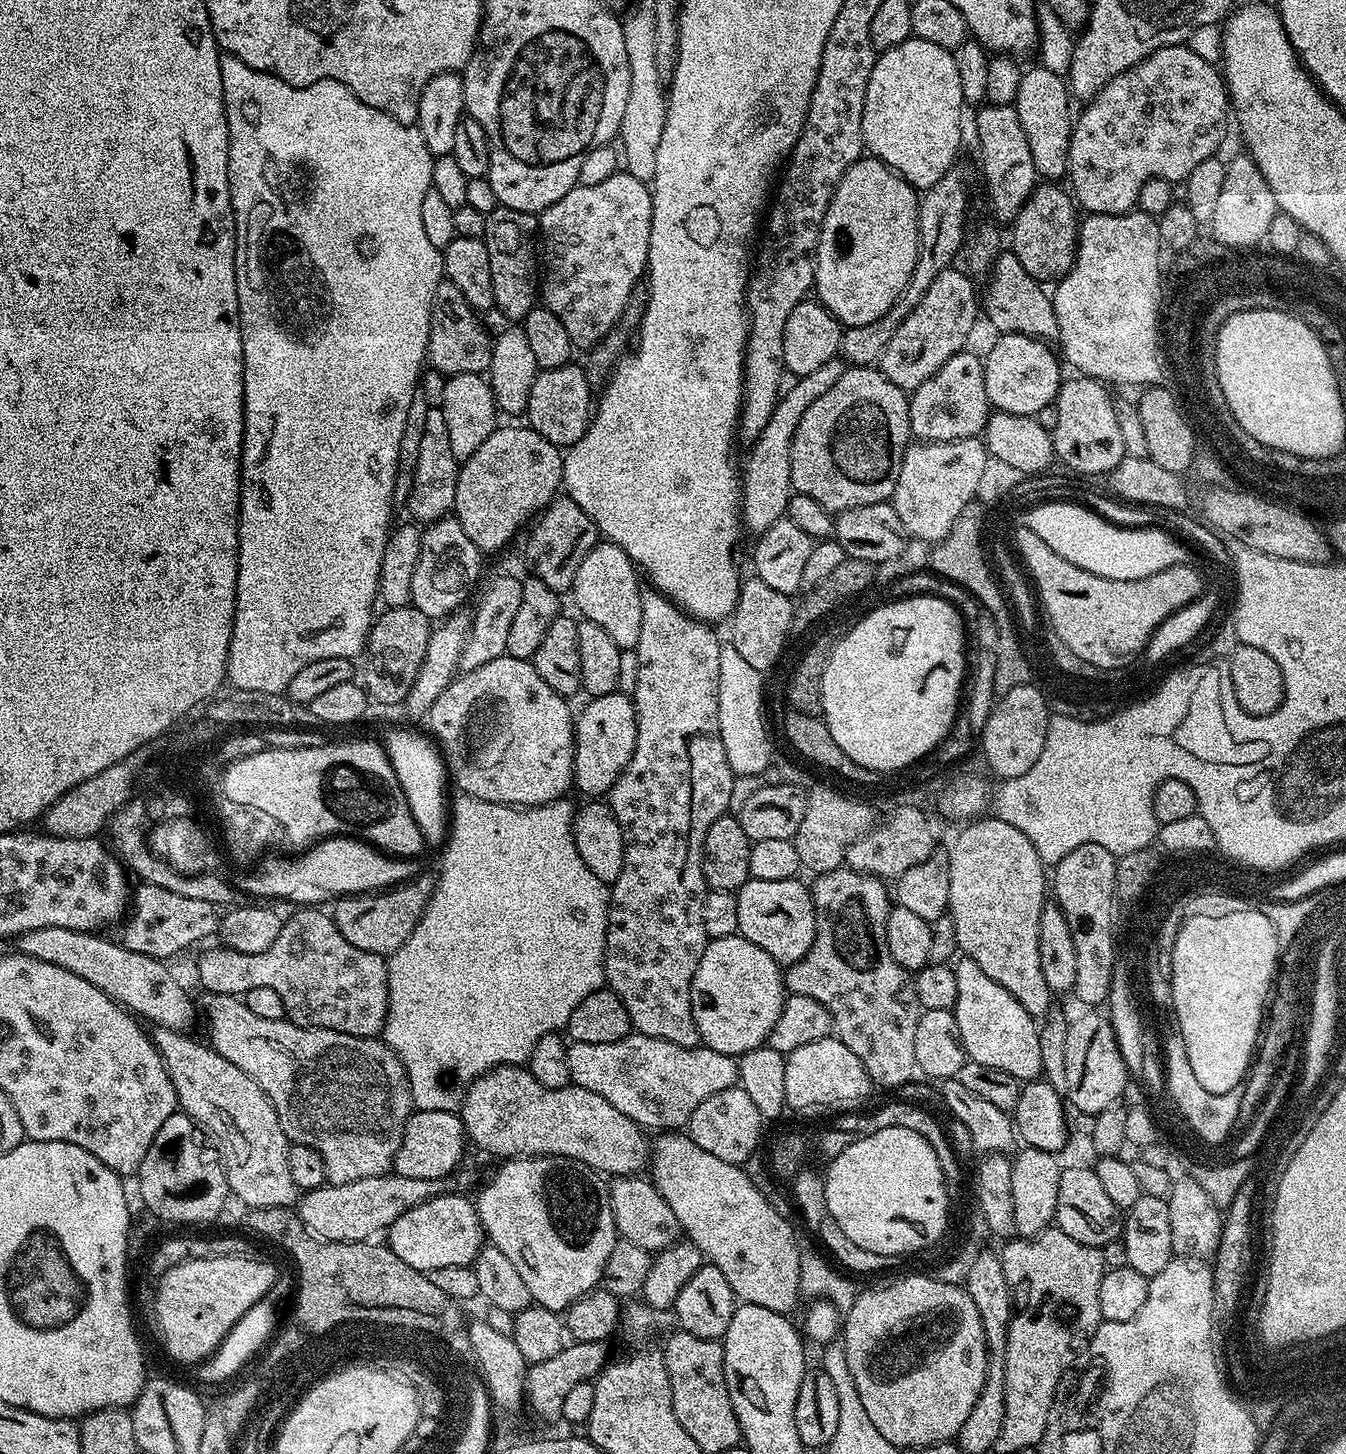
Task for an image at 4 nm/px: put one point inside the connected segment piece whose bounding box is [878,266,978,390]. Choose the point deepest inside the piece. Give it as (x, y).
(937, 328)

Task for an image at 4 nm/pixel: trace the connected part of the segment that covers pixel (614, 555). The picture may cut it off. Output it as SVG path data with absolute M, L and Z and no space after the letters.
M598 542L582 558L578 574L574 574L571 599L576 599L576 608L583 619L602 626L606 634L622 650L635 649L638 633L642 631L642 584L636 581L637 565L622 550L622 546L607 542Z

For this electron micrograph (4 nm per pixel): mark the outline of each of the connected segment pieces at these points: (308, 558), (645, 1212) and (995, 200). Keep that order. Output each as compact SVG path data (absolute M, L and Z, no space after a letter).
M224 54L224 55L221 55L221 57L220 57L220 69L221 69L221 70L222 70L222 94L223 94L223 95L224 95L224 109L225 109L225 110L226 110L226 122L227 122L227 123L228 123L228 177L229 177L229 178L230 178L230 198L231 198L231 199L232 199L232 213L233 213L233 214L234 214L234 218L235 218L235 219L236 219L236 285L237 285L237 286L238 286L238 306L239 306L239 307L240 307L240 329L241 329L241 330L242 330L242 358L243 358L243 359L244 359L244 449L243 449L243 450L242 450L242 454L241 454L241 455L240 455L240 549L239 549L239 550L238 550L238 562L237 562L237 563L236 563L236 613L235 613L235 614L234 614L234 622L233 622L233 623L232 623L232 637L231 637L231 638L230 638L230 650L229 650L229 651L228 651L228 674L227 674L227 677L226 677L226 680L227 680L227 683L228 683L228 684L229 684L229 685L231 685L231 687L232 687L232 688L233 688L233 689L242 689L242 690L258 690L258 691L259 691L259 693L271 693L271 694L280 694L280 693L283 693L283 694L284 694L284 693L287 693L287 690L288 690L288 687L289 687L289 686L290 686L290 682L291 682L291 680L293 680L293 679L294 679L294 674L298 674L298 670L302 670L302 666L306 666L306 665L307 665L307 664L308 664L308 663L309 663L309 662L319 662L319 660L321 660L321 658L346 658L346 659L347 659L347 660L352 660L352 659L353 659L353 658L356 658L356 655L358 655L358 654L359 654L359 652L360 652L360 655L361 655L361 653L363 653L363 652L364 652L364 651L365 651L365 648L366 648L366 645L367 645L367 642L368 642L368 632L369 632L369 631L370 631L370 629L372 629L372 622L373 622L373 619L374 619L374 611L373 611L373 612L372 612L372 603L374 603L374 602L375 602L375 603L377 603L377 600L378 600L378 593L379 593L379 591L380 591L380 567L381 567L381 566L382 566L382 554L383 554L383 553L384 553L384 547L385 547L385 546L386 546L386 542L387 542L387 541L388 541L388 534L389 534L389 531L390 531L390 525L391 525L391 524L392 524L392 523L393 523L393 520L392 520L392 508L393 508L393 504L394 504L394 501L393 501L393 498L392 498L392 491L393 491L393 490L394 490L394 486L395 486L395 485L396 485L396 471L397 471L397 470L398 470L398 442L402 442L402 430L403 430L403 428L404 428L404 427L406 427L406 414L407 414L407 413L408 413L408 412L409 412L409 411L410 411L410 402L414 402L414 398L415 398L415 397L416 397L416 395L417 395L417 394L418 394L418 385L419 385L419 384L420 384L420 383L421 383L421 375L422 375L422 365L423 365L423 364L424 364L424 363L425 363L425 360L426 360L426 357L427 357L427 354L428 354L428 335L429 335L429 334L430 334L430 314L431 314L431 313L432 313L432 299L433 299L433 298L434 298L434 290L435 290L435 289L436 289L436 287L437 287L437 286L439 286L439 284L440 284L440 282L441 282L441 280L443 280L443 279L445 279L445 274L444 274L444 257L443 257L443 255L442 255L442 252L441 252L441 249L438 249L438 248L436 248L436 247L434 247L434 246L433 246L433 244L432 244L432 243L431 243L431 242L430 242L430 238L426 238L426 230L422 230L422 198L423 198L423 196L424 196L424 195L425 195L425 194L426 194L426 190L430 190L430 189L431 189L431 188L432 188L432 162L433 162L433 159L434 159L434 157L433 157L433 154L432 154L432 152L431 152L431 151L430 151L430 149L429 149L429 148L428 148L428 147L427 147L427 146L426 146L426 138L422 138L422 134L421 134L421 133L420 133L420 129L419 129L419 128L417 128L417 127L415 127L415 126L413 126L413 125L410 125L410 124L399 124L399 123L398 123L398 121L396 121L396 120L395 120L395 119L394 119L394 118L390 118L390 114L386 114L386 113L385 113L385 112L383 112L383 111L382 111L382 110L374 110L374 106L366 106L366 102L362 102L362 101L361 101L361 100L360 100L360 99L358 99L358 98L357 98L357 97L356 97L356 95L355 95L355 94L353 94L353 93L352 93L352 92L351 92L351 91L350 91L350 89L349 89L349 88L348 88L348 87L347 87L347 86L346 86L346 85L345 85L345 84L343 84L343 83L342 83L342 82L338 82L338 81L337 81L337 80L319 80L319 81L318 81L318 82L314 82L314 83L313 83L313 84L311 84L311 86L309 86L309 87L308 87L308 88L295 88L295 87L294 87L294 86L290 86L290 85L289 85L289 84L287 84L287 83L286 83L286 82L282 82L282 78L278 78L278 77L277 77L277 76L272 76L272 75L270 75L270 73L269 73L269 72L259 72L259 71L258 71L258 70L254 70L254 69L253 69L253 68L251 68L251 67L250 67L250 66L246 66L246 62L242 62L242 58L238 58L238 57L237 57L237 56L230 56L230 55L227 55L227 54Z
M640 1174L617 1176L608 1184L608 1197L619 1239L634 1242L634 1246L642 1246L642 1250L653 1254L666 1250L681 1239L682 1229L678 1218L674 1218L670 1202L662 1198L662 1194L651 1179Z
M1012 104L984 106L976 116L974 127L980 139L978 155L984 180L988 183L991 215L997 221L1011 222L1030 199L1038 183L1034 158L1030 155L1030 142L1026 142L1026 130L1022 130L1022 122L1018 122L1018 114Z

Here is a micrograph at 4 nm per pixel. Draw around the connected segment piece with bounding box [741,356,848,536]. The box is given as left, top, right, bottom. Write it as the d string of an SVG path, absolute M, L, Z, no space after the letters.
M837 356L818 366L811 374L799 377L789 389L777 400L774 414L766 424L762 434L753 441L751 452L746 466L742 468L741 481L741 521L745 527L759 536L774 524L781 520L787 513L789 498L792 495L792 483L790 482L790 446L793 442L794 430L801 421L802 414L810 408L812 402L826 394L838 379L842 378L848 367L843 357Z

